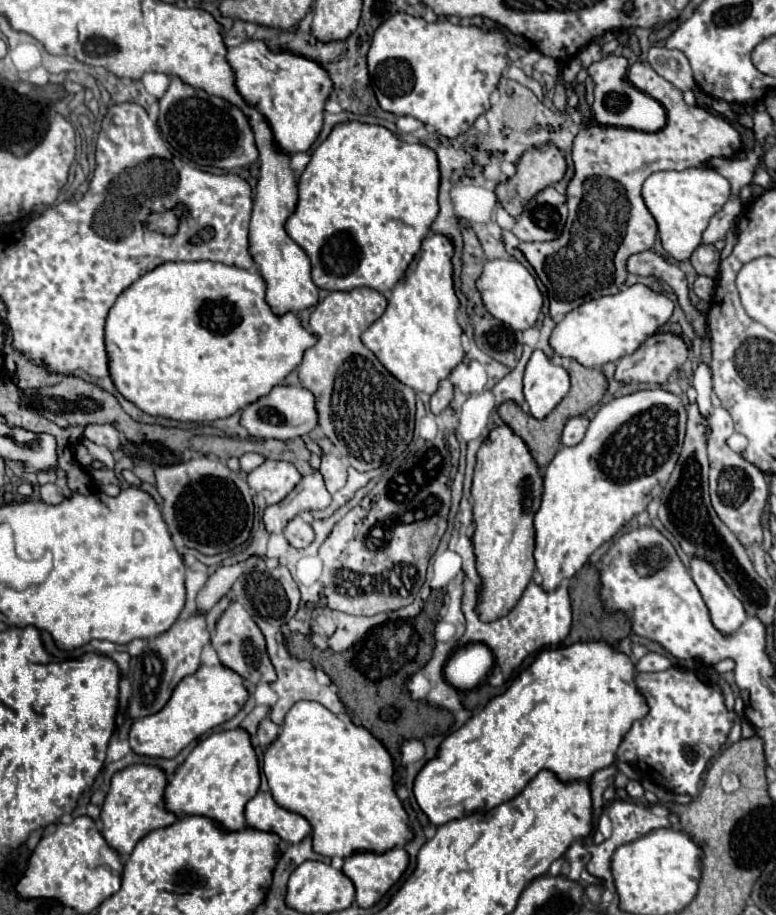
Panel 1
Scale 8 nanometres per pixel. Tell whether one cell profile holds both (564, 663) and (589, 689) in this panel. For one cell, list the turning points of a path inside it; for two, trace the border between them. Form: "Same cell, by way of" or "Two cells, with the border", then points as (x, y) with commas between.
Same cell, by way of (578, 679)

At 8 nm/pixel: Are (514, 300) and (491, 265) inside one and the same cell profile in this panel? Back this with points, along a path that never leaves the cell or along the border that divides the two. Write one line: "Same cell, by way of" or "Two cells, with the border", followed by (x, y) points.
Same cell, by way of (502, 283)

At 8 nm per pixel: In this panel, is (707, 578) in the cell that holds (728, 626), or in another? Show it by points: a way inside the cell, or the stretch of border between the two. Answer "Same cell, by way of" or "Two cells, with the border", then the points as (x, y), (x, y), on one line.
Same cell, by way of (727, 626)

